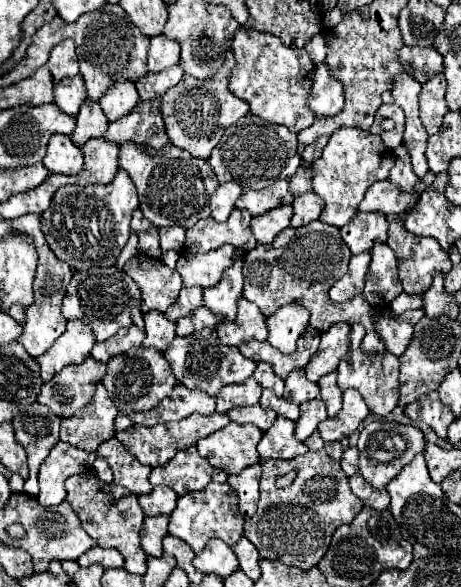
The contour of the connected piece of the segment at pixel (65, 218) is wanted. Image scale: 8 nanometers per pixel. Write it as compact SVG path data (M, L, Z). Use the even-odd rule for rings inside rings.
M118 170L116 178L106 186L66 186L60 188L50 208L42 214L42 232L48 246L58 256L58 260L70 264L72 270L88 270L94 266L114 266L118 254L128 242L130 236L130 218L138 208L136 188L126 176Z

